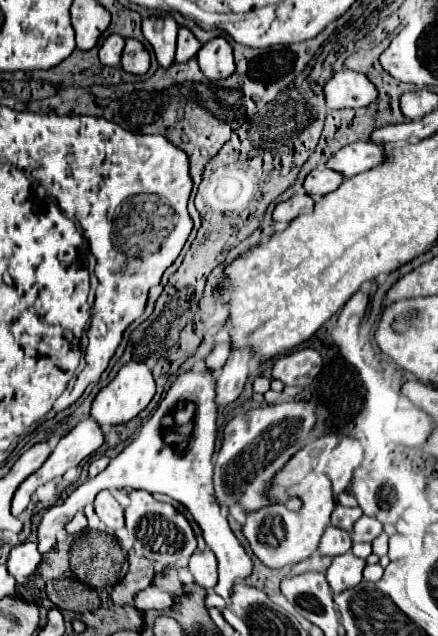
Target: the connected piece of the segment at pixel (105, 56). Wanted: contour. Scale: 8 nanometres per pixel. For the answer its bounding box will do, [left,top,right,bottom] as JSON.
[100,35,124,67]

